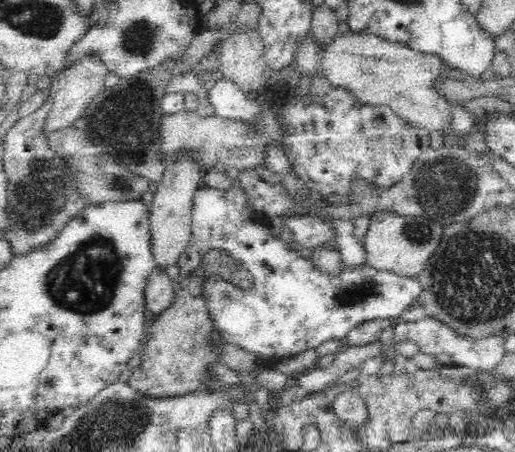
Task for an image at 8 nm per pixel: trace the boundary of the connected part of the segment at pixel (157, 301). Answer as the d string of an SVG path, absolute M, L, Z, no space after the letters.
M157 267L146 284L144 306L153 314L160 315L172 305L174 298L172 278L164 269Z

